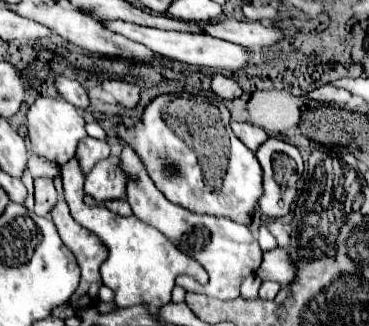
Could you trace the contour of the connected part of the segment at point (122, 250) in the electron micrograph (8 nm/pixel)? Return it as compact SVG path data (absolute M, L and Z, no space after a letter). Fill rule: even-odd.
M72 157L68 163L62 165L62 183L64 183L66 203L70 207L70 215L74 217L74 221L80 223L90 233L94 233L108 247L108 259L102 263L100 273L104 285L114 291L114 303L118 307L150 305L158 309L170 303L170 293L174 289L174 279L178 273L190 273L198 281L206 283L206 271L192 257L186 257L182 251L178 251L166 237L162 237L162 233L158 233L158 229L140 221L136 215L122 217L110 213L102 205L94 207L84 205L82 201L84 173L76 157Z

